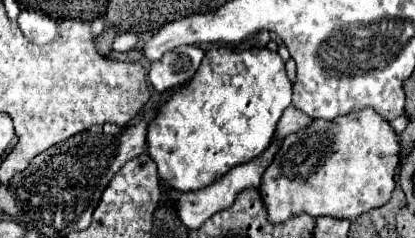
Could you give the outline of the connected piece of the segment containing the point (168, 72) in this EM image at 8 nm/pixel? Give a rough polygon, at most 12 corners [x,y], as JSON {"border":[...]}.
{"border":[[172,49],[152,63],[148,79],[158,93],[186,83],[204,51]]}

